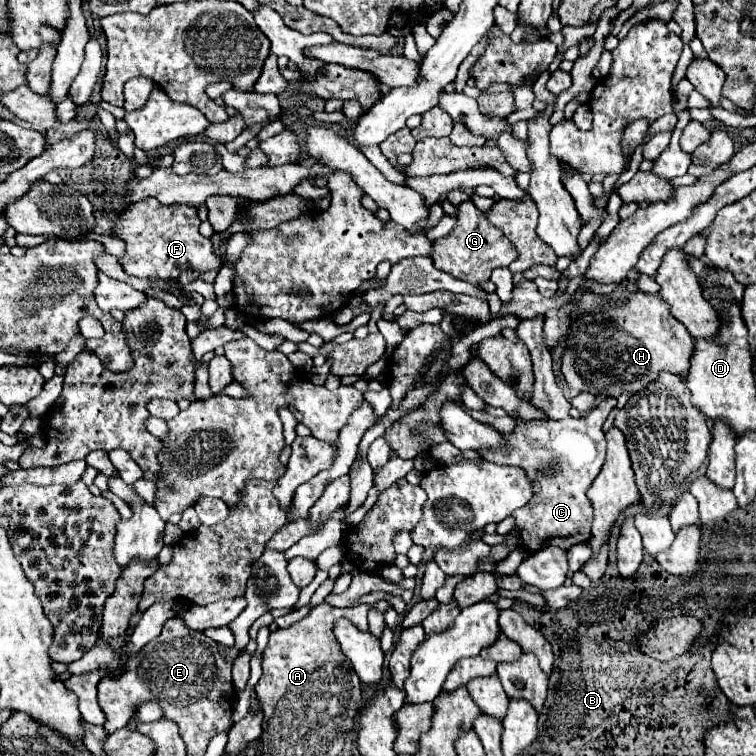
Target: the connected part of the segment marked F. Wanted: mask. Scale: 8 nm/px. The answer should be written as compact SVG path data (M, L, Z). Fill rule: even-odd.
M153 197L131 204L129 208L125 208L125 212L119 216L119 220L115 224L115 234L121 240L125 240L125 244L127 244L127 254L121 260L123 270L127 274L131 274L135 278L143 278L143 280L171 280L171 278L177 280L181 276L181 272L187 272L187 270L195 270L195 272L219 270L221 260L213 254L211 240L199 234L199 224L201 224L201 220L197 216L197 208L189 208L187 204L163 206Z

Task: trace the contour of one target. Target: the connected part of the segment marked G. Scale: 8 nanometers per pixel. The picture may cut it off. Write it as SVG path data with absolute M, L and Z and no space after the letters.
M465 200L455 208L457 208L457 226L447 236L435 240L431 258L439 270L449 272L451 276L465 280L473 286L479 286L491 278L491 272L495 268L511 264L517 258L517 250L513 248L513 244L509 244L509 240L503 236L499 228L493 228L485 220L485 214L479 208L475 208L471 200Z

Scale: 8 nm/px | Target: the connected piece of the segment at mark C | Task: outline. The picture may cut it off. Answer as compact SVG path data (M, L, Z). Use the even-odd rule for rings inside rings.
M607 398L577 420L517 420L515 432L509 434L509 452L479 452L487 462L525 468L527 476L533 480L533 498L513 514L515 532L521 536L521 546L525 550L537 552L547 546L561 546L567 550L573 544L589 540L593 504L587 498L587 488L603 466L605 434L601 426L615 404L615 398Z

